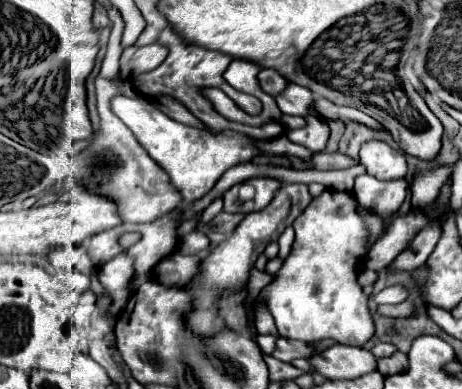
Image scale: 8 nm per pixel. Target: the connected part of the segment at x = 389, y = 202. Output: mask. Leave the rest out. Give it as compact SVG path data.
M369 174L357 176L353 194L359 198L359 204L387 220L401 208L407 194L407 180L375 180Z

